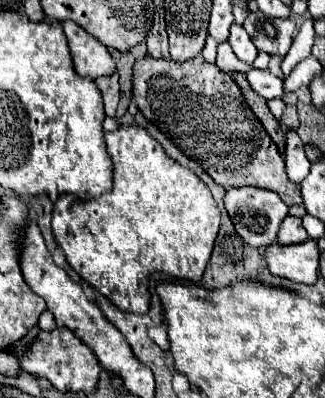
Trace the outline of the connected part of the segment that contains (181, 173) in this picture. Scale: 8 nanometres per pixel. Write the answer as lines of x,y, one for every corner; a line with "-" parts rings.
136,123
120,125
116,131
108,131
104,135
104,139
106,139
106,149
108,149
108,153
110,153
110,157
114,161
114,187
112,187
112,191
108,191
108,193
104,193
104,195
100,195
96,199
70,199
70,195
60,195
60,199
56,201
54,211
52,211
52,231
54,231
56,243
62,247
64,255
66,255
68,265
86,283
96,287
104,297
112,299
112,303
116,303
116,307
120,311
146,313
148,311
148,303
150,303
150,293
148,293
148,277
150,277
150,273
162,271
162,273
168,273
168,275
180,277
180,279
190,279
190,281
200,281
202,279
202,273
204,273
206,263
210,259
210,253
212,253
212,247
214,247
214,239
216,239
216,233
218,233
218,227
220,227
220,209
218,209
210,189
198,179
198,175
192,173
190,169
182,167
172,157
168,157
166,151
162,149
162,145
144,127
140,127

